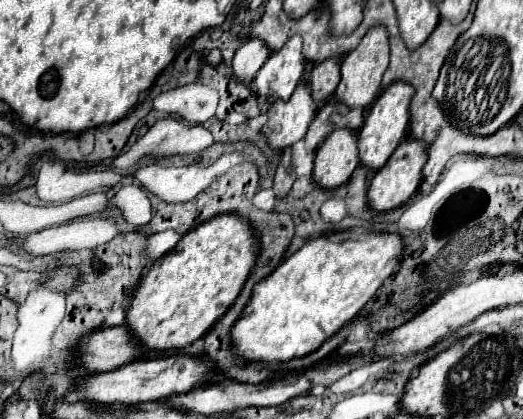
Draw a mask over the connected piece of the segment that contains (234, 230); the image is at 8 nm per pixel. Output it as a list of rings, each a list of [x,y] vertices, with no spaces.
[[[216,216],[192,228],[138,282],[126,310],[130,332],[146,348],[158,352],[190,346],[234,304],[252,264],[256,264],[256,250],[252,226],[238,216]]]

